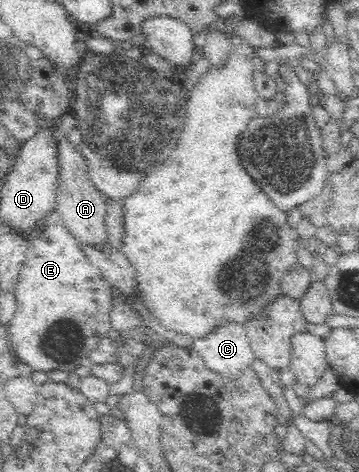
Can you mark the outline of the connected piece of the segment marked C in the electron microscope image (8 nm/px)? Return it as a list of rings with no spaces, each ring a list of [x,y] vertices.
[[[236,323],[222,324],[220,328],[216,328],[211,335],[206,338],[198,338],[190,345],[190,348],[196,351],[196,354],[204,361],[206,368],[212,372],[218,373],[229,380],[238,380],[242,376],[242,372],[252,366],[252,362],[256,360],[253,353],[249,338],[247,337],[245,328]]]

